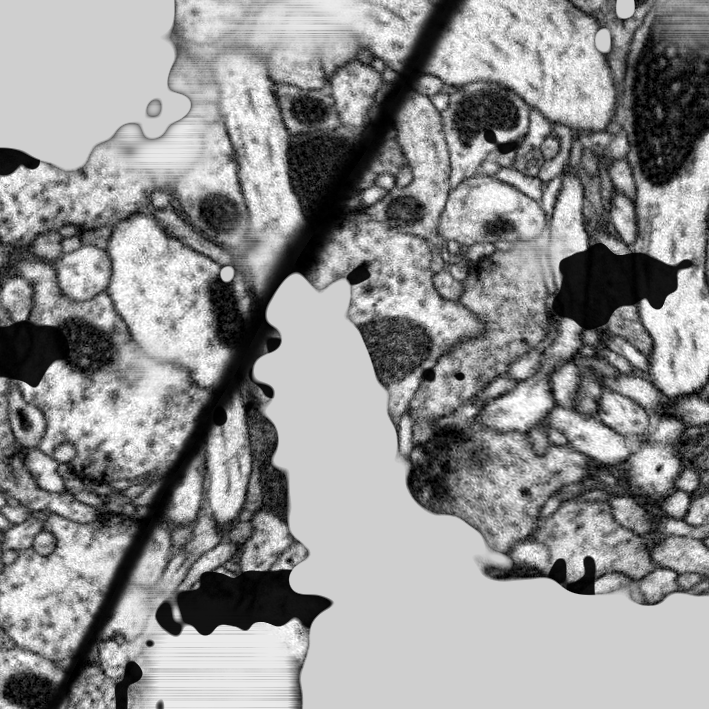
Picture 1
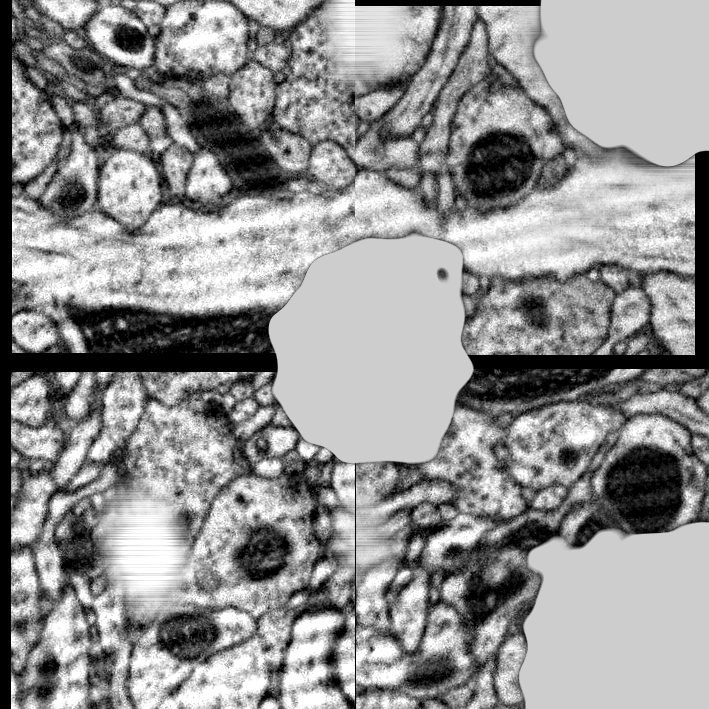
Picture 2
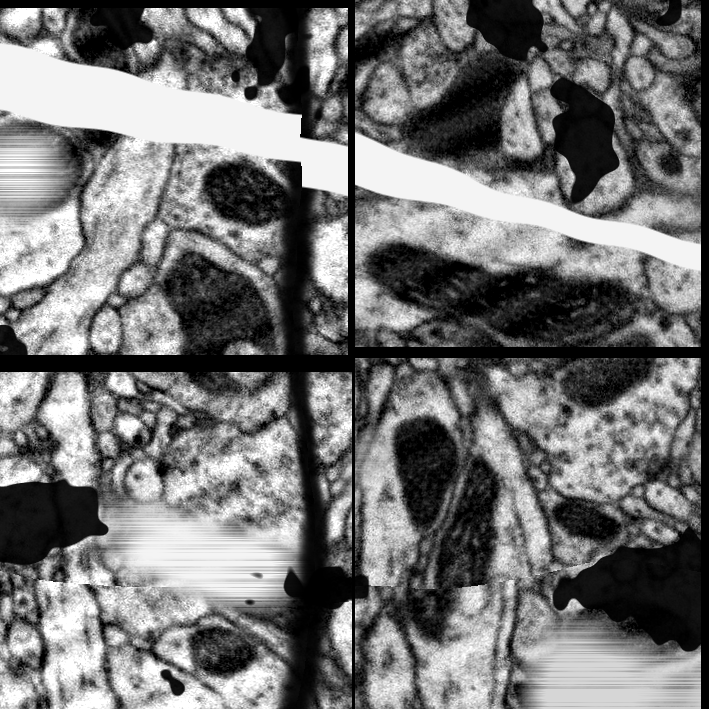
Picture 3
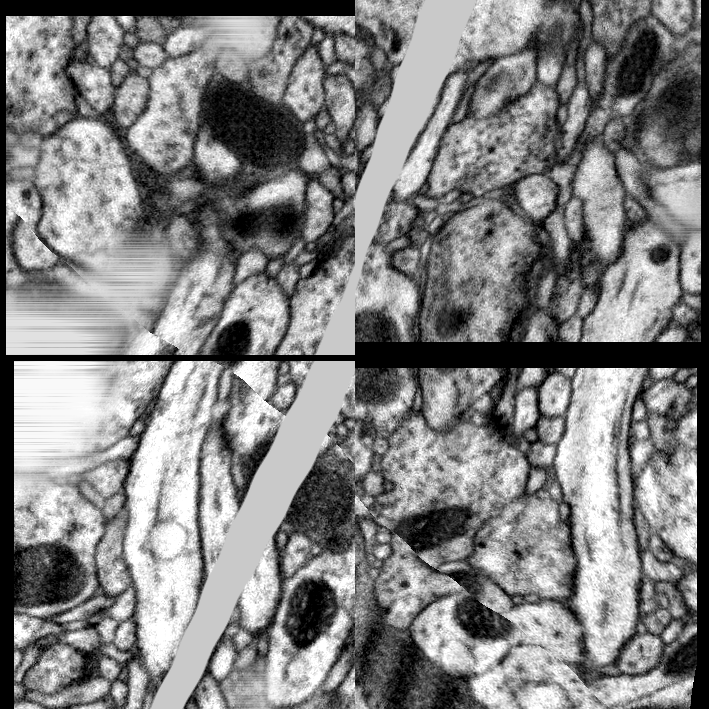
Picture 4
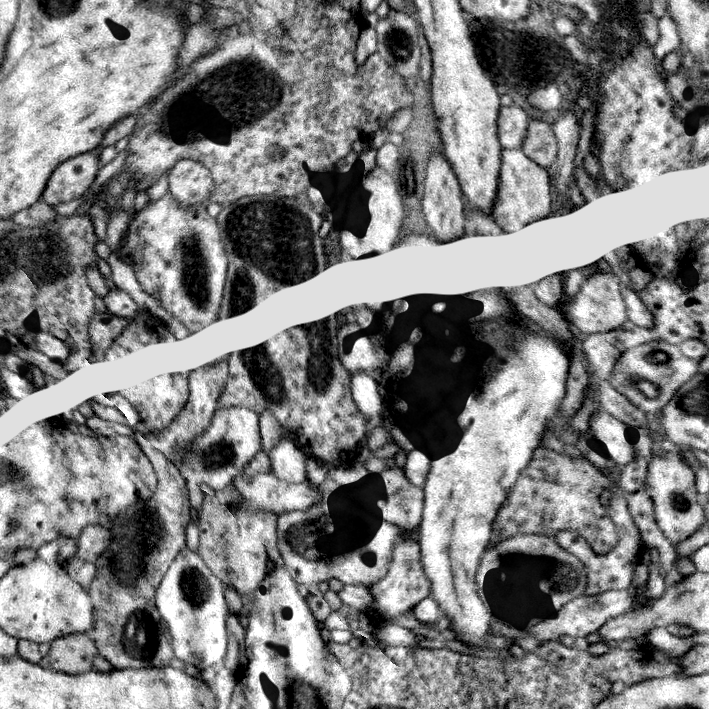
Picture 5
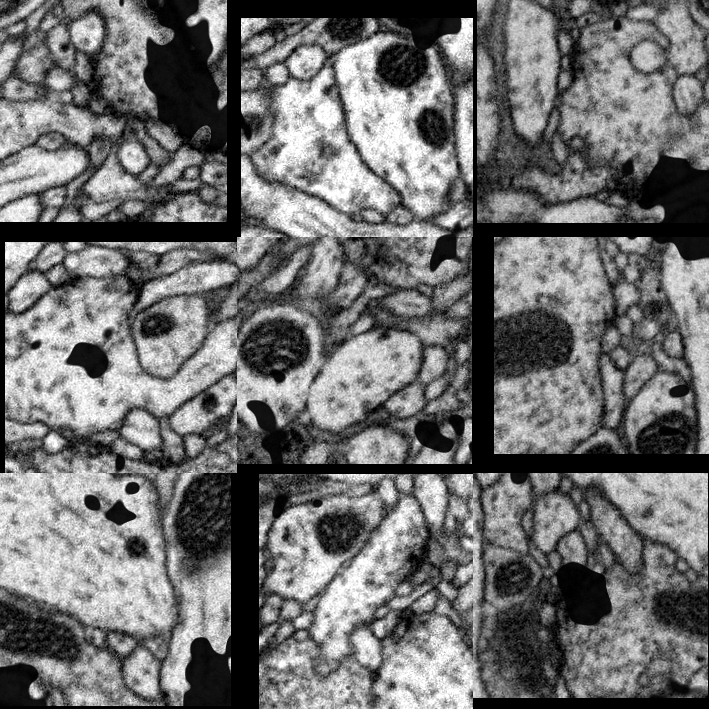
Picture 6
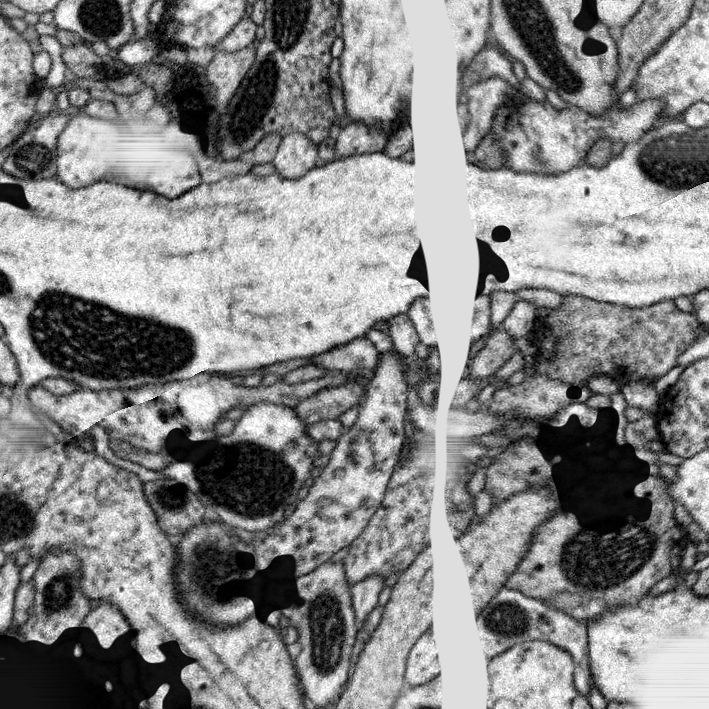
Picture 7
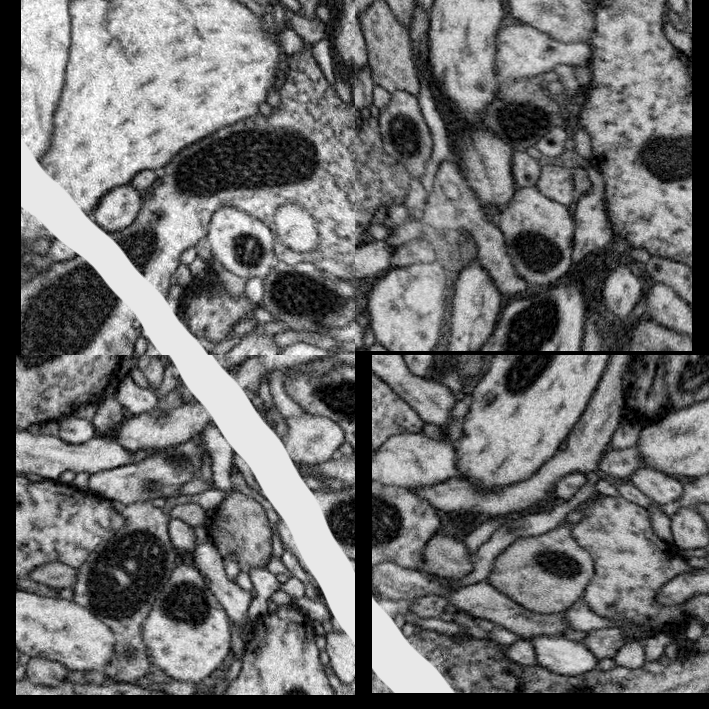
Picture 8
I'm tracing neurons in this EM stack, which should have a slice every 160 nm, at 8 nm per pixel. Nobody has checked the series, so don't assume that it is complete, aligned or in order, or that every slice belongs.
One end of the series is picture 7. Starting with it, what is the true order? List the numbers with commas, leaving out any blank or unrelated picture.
7, 2, 3, 4, 1, 6, 8, 5

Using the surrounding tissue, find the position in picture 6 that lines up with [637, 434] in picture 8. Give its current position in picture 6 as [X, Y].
[321, 187]

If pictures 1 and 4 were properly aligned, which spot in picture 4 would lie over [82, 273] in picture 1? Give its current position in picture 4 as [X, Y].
[29, 215]

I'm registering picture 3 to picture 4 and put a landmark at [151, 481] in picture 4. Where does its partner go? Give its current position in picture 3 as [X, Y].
[508, 534]

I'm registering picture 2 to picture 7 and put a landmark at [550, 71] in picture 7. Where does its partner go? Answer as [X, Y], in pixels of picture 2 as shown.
[511, 54]

